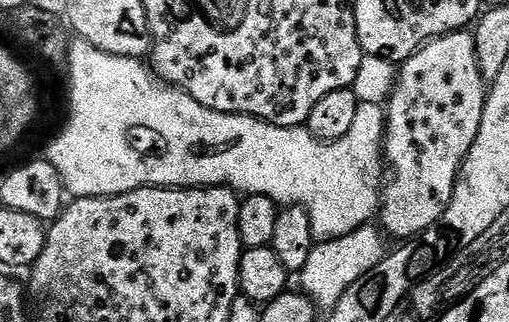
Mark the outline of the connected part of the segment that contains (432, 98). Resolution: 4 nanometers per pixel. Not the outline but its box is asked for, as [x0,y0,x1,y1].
[380,31,488,239]

